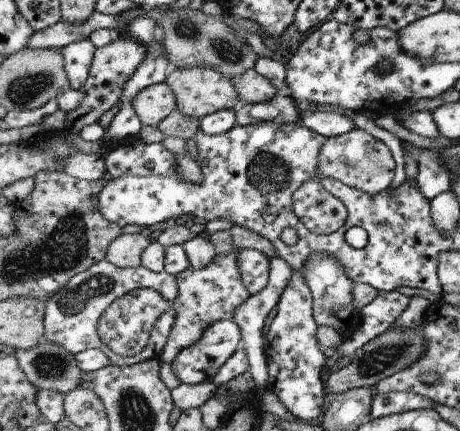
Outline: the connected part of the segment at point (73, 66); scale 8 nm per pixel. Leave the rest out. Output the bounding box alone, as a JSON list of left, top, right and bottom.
[61,39,96,91]

